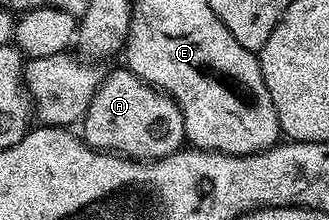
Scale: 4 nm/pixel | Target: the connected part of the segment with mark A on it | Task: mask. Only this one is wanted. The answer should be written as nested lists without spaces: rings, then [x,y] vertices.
[[[125,68],[103,77],[102,85],[81,120],[80,134],[86,145],[94,150],[143,162],[156,162],[174,154],[183,149],[186,142],[184,120],[174,99]]]

